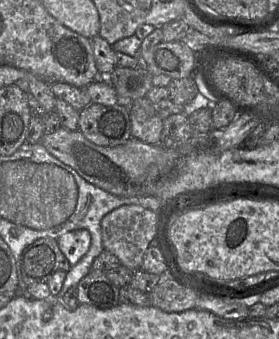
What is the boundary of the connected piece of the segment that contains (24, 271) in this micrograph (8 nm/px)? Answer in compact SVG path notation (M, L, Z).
M41 238L28 245L16 262L20 286L47 283L56 271L68 272L71 265L56 239Z

